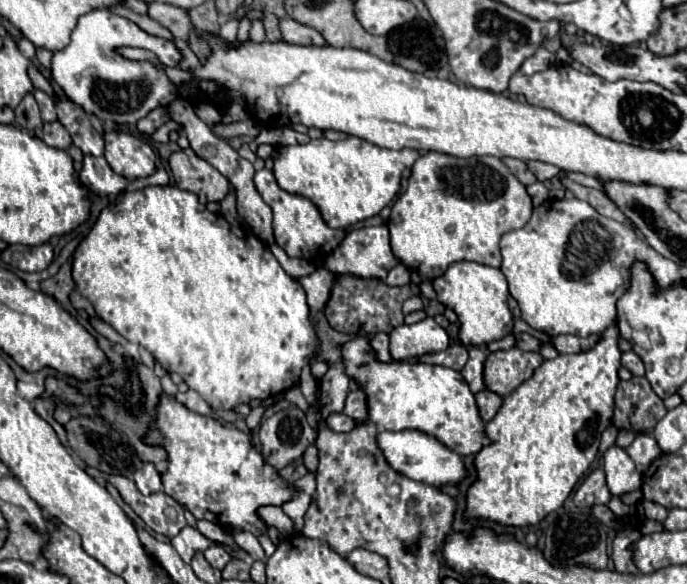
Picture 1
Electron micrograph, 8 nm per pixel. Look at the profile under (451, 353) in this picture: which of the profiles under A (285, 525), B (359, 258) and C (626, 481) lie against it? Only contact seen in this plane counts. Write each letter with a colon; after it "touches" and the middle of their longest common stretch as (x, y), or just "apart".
A: apart
B: apart
C: apart

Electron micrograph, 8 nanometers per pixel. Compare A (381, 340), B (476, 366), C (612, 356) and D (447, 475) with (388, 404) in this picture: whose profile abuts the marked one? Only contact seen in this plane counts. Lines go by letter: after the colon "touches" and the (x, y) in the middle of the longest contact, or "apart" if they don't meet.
A: touches (375, 353)
B: touches (466, 382)
C: touches (486, 437)
D: touches (424, 433)

